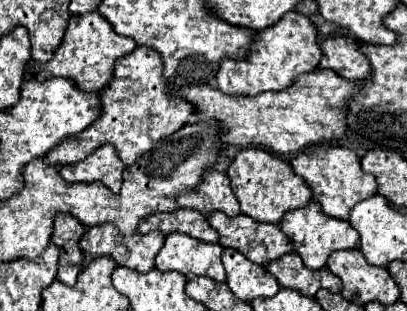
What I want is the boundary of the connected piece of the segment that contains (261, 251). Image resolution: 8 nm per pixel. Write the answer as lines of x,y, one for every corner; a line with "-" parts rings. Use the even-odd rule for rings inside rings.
212,212
208,216
208,222
212,228
218,230
220,234
220,246
230,246
230,248
236,248
238,252
242,252
248,260
252,260
254,264
260,264
260,266
266,266
268,262
284,256
284,254
290,254
294,250
294,246
290,244
288,236
282,232
280,224
262,224
262,222
256,222
252,220
250,216
246,214
240,214
240,216
226,216
222,212

